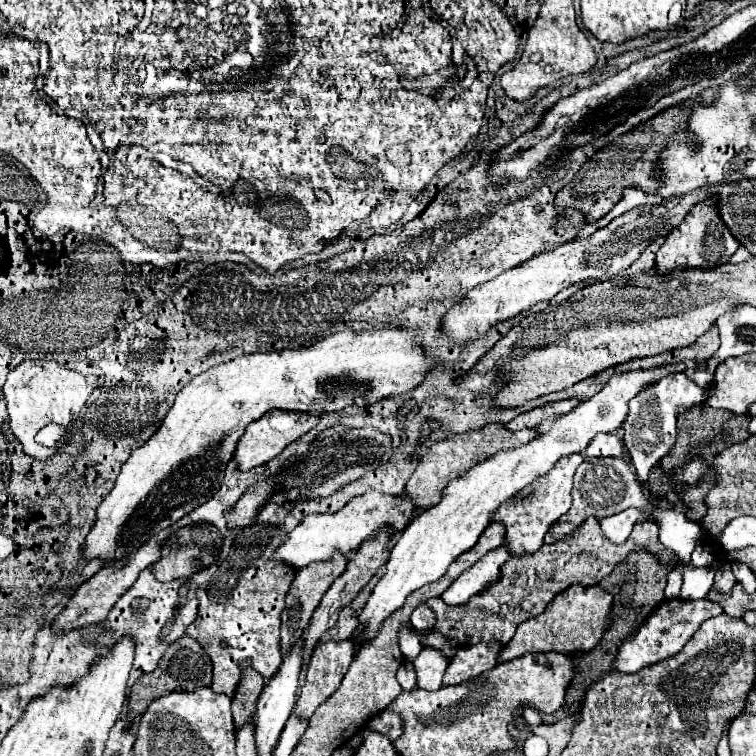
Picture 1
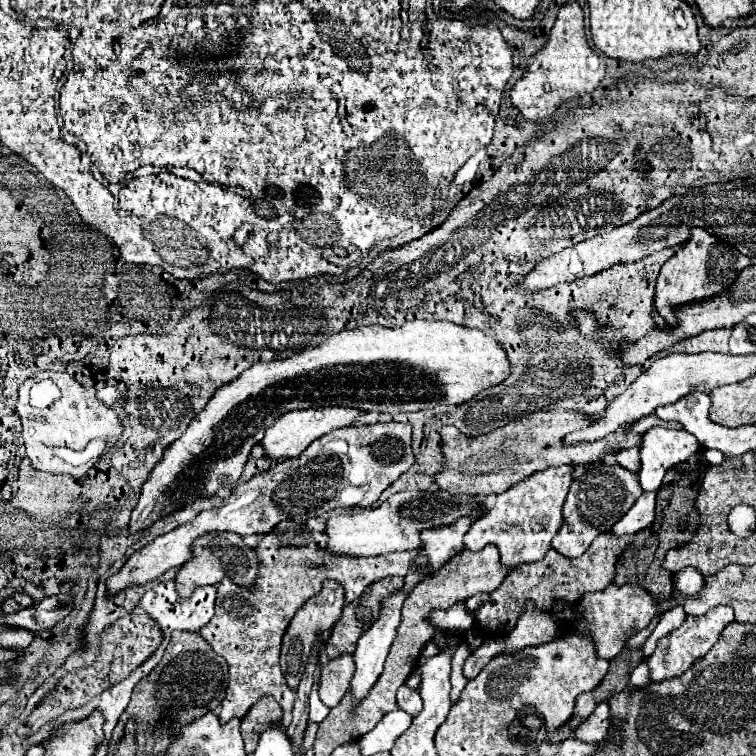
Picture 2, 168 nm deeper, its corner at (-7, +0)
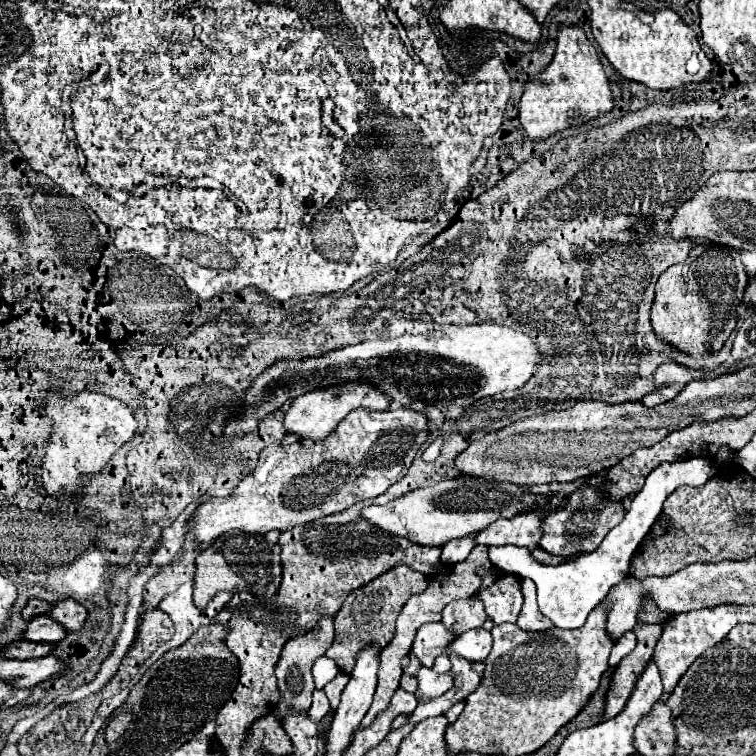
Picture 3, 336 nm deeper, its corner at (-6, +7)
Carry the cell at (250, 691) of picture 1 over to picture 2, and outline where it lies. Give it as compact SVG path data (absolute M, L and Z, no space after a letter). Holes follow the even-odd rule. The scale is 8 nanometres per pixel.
M262 696L244 716L244 720L240 722L240 732L246 744L246 752L254 752L260 732L264 732L264 728L268 728L270 720L280 720L282 718L282 708L280 704L276 704L276 700L272 700L272 696Z

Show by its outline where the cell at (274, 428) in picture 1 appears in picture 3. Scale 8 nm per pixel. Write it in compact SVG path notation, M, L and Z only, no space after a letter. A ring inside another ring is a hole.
M345 383L339 385L339 391L335 389L315 389L309 393L303 393L303 397L297 397L293 401L293 405L289 407L289 411L285 413L285 427L289 433L299 435L303 439L313 439L313 441L321 441L321 437L327 437L335 425L345 419L353 409L359 407L369 407L369 409L377 409L377 411L385 411L391 405L391 397L387 393L383 393L381 389L373 387L371 383Z

